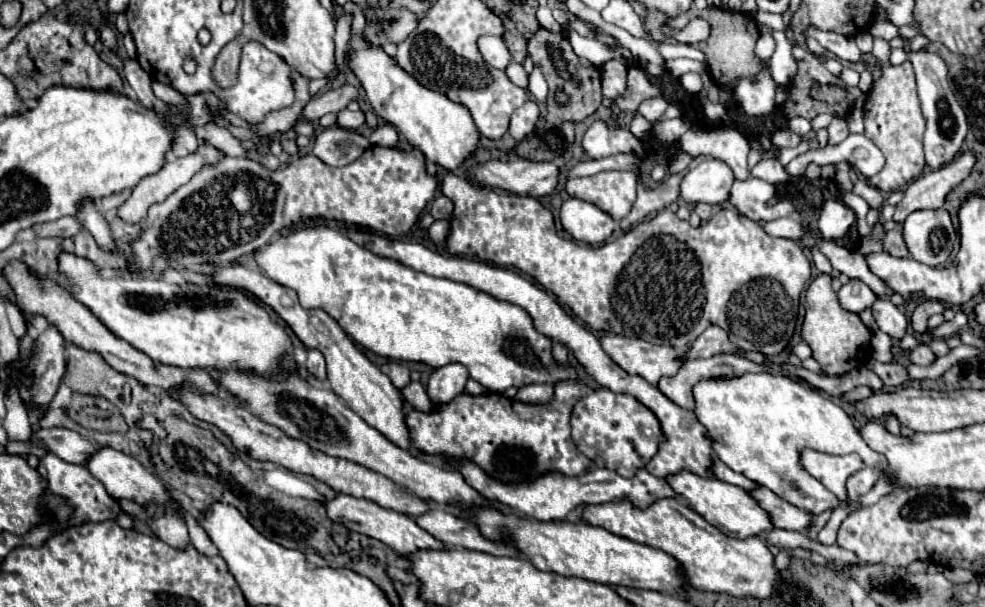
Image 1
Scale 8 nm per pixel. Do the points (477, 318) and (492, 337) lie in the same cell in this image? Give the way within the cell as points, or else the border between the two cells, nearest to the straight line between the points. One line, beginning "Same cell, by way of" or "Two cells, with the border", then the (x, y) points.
Same cell, by way of (483, 326)

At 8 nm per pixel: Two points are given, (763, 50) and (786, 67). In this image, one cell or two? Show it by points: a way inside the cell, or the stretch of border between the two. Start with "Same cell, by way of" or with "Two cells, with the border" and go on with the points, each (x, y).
Two cells, with the border (761, 32), (769, 33), (776, 40), (776, 50), (774, 51), (772, 58), (769, 60), (769, 62), (767, 62), (767, 64)

